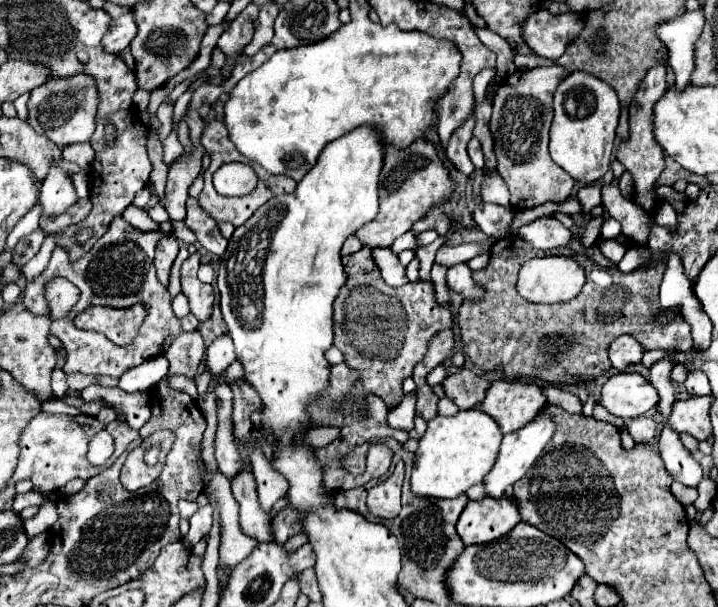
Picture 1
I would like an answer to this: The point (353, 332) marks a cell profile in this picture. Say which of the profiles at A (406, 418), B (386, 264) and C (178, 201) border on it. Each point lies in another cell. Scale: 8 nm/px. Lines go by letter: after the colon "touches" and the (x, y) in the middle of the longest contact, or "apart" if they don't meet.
A: touches (399, 403)
B: touches (381, 275)
C: apart

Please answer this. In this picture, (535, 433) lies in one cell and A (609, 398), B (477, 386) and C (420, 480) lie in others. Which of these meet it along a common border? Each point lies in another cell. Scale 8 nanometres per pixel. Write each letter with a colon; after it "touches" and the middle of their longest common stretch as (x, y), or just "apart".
A: apart
B: apart
C: touches (494, 460)

